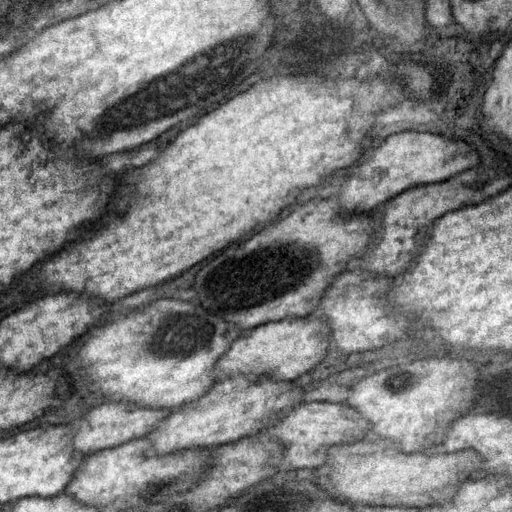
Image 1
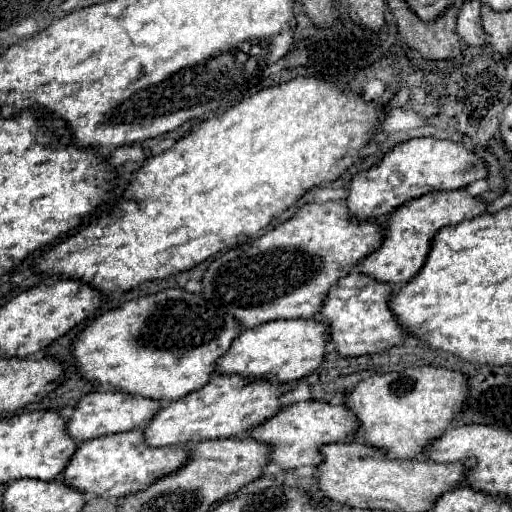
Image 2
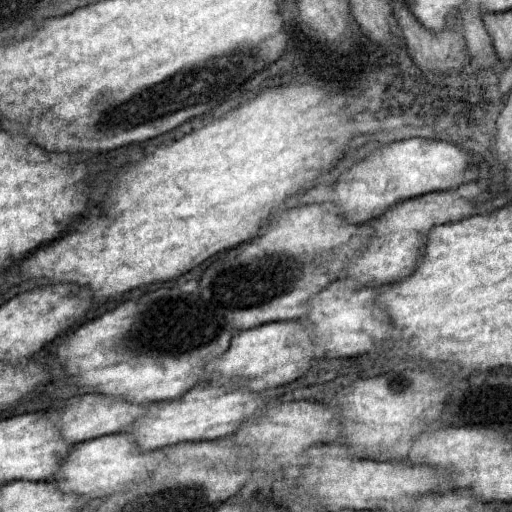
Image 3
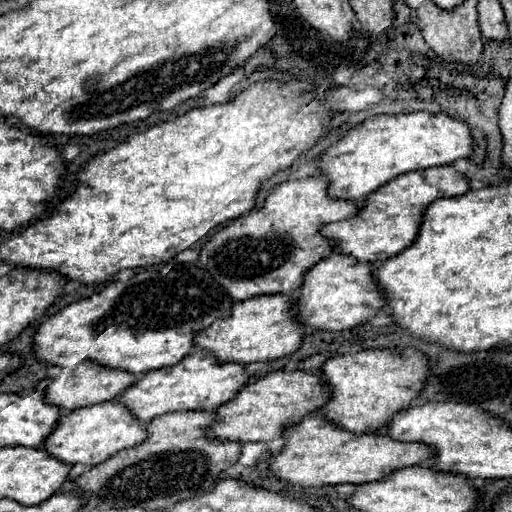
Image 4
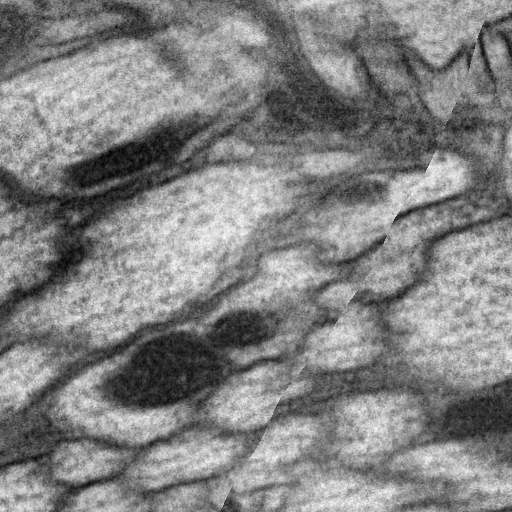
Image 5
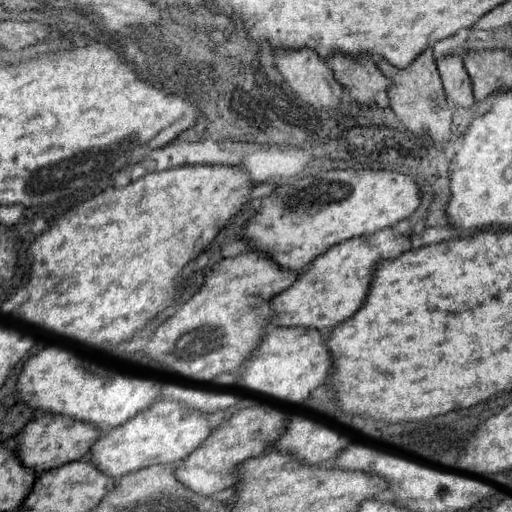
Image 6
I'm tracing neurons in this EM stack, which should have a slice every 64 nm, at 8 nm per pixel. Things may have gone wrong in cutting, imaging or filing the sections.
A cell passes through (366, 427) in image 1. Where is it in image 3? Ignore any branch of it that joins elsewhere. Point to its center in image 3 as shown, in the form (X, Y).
(280, 439)

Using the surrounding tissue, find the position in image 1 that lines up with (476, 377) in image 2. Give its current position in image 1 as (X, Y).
(469, 368)

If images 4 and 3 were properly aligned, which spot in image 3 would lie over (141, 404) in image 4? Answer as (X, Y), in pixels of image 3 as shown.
(140, 437)

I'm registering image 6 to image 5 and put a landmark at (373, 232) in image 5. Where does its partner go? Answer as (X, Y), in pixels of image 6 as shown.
(337, 233)

